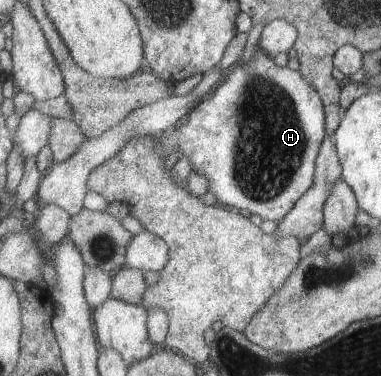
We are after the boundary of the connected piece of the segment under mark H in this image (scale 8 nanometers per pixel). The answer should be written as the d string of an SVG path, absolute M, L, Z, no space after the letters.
M257 46L254 53L252 53L248 62L243 62L238 59L227 72L224 73L223 78L218 83L216 88L213 88L206 97L203 97L200 102L189 114L186 123L179 128L172 127L167 129L159 137L155 138L155 150L157 154L166 159L172 152L180 152L182 157L186 157L192 164L191 171L198 172L203 175L207 180L204 180L207 191L212 193L216 198L216 204L236 208L244 212L244 214L259 215L262 220L282 220L296 207L296 204L303 198L308 190L312 189L315 184L316 170L318 167L317 161L322 149L323 143L327 138L327 112L323 104L323 99L316 91L311 83L307 82L307 79L299 72L290 70L288 66L280 68L274 58L271 58L266 52Z

